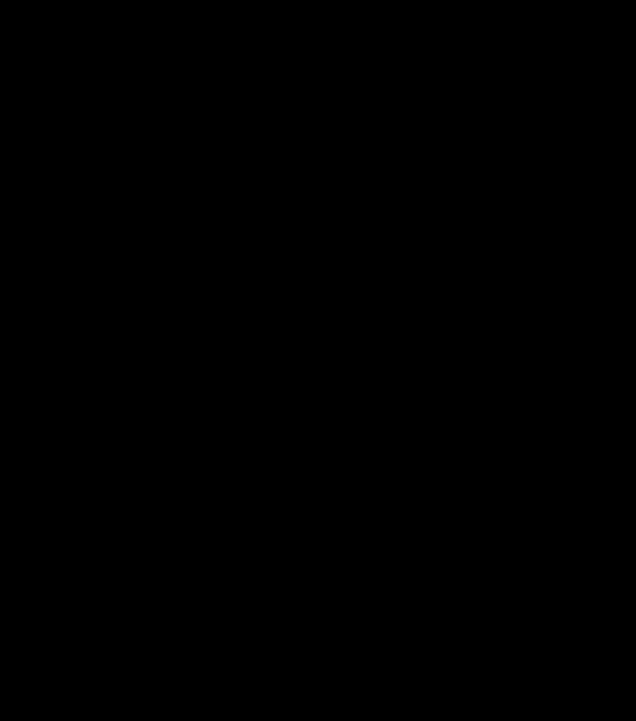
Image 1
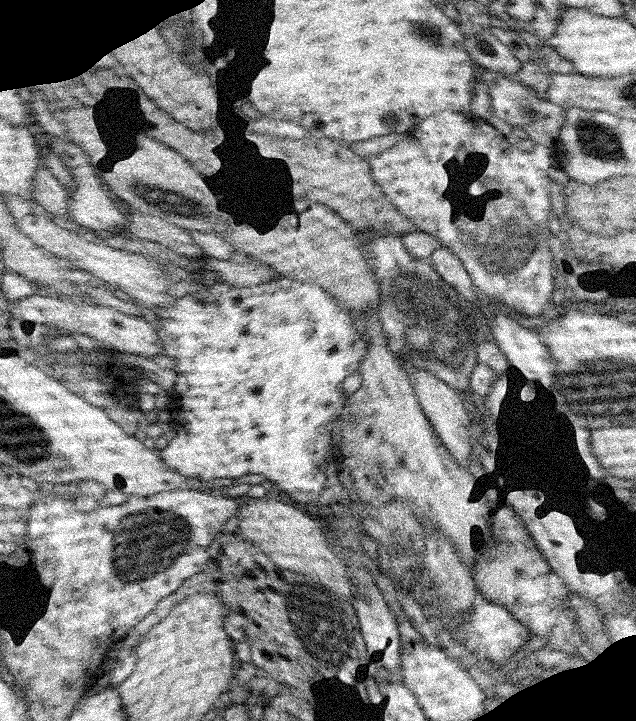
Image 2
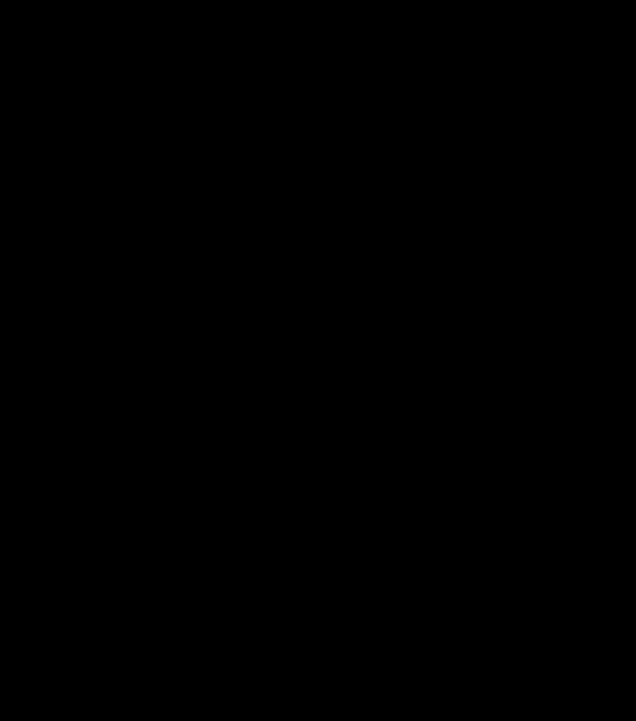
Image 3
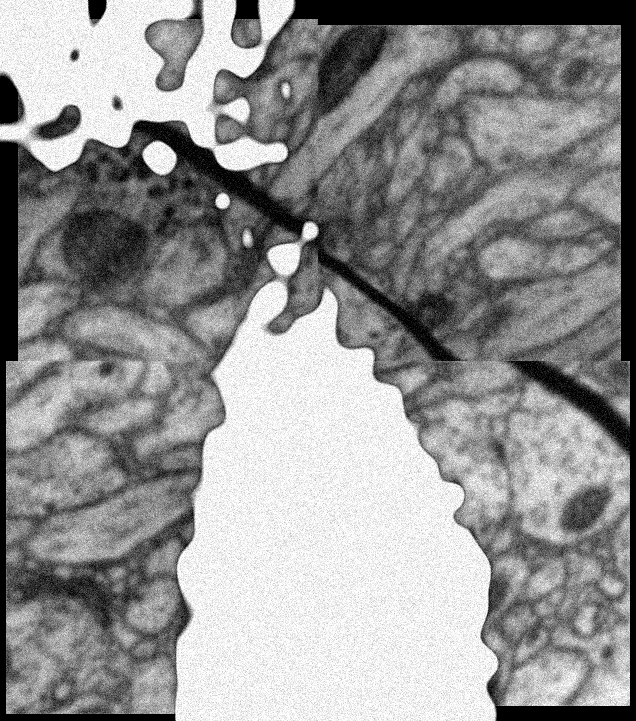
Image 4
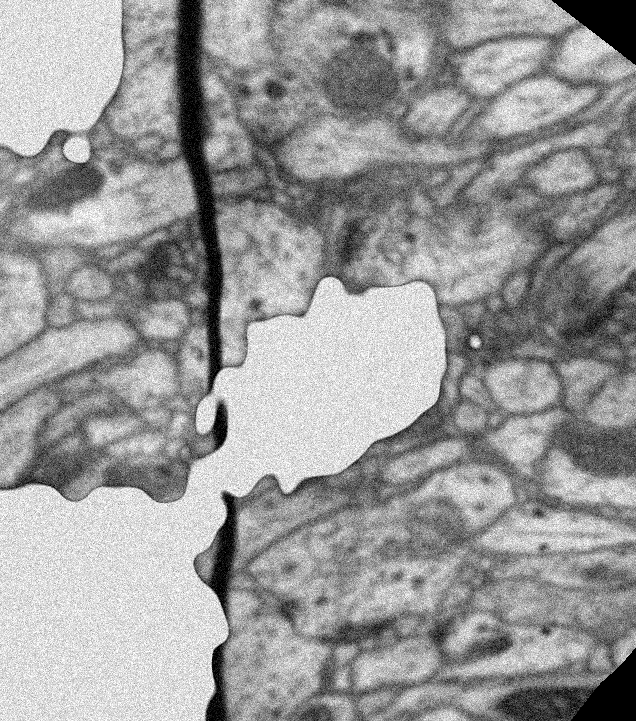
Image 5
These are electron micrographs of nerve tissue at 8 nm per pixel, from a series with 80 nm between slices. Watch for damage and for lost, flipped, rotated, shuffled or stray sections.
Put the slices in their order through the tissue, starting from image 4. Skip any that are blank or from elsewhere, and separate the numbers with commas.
4, 2, 5

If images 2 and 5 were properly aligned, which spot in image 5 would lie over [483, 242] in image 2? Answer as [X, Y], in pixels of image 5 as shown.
[419, 514]

